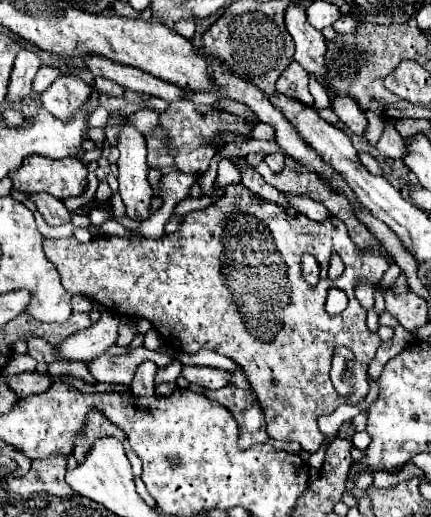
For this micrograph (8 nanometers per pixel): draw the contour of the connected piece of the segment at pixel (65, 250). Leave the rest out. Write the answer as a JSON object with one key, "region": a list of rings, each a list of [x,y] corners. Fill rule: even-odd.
{"region":[[[230,184],[216,202],[203,210],[186,214],[180,230],[174,234],[166,234],[158,239],[100,236],[92,238],[88,244],[78,242],[74,236],[62,240],[44,240],[44,254],[58,268],[62,284],[68,292],[88,296],[88,300],[102,304],[118,316],[150,320],[170,350],[196,354],[198,350],[206,348],[240,364],[260,400],[262,412],[266,416],[268,436],[274,440],[296,440],[304,450],[316,452],[322,444],[322,434],[316,424],[318,416],[332,414],[340,404],[356,406],[364,400],[342,398],[336,394],[328,376],[332,350],[336,346],[346,346],[356,358],[360,358],[360,362],[374,360],[382,340],[366,326],[366,310],[354,296],[354,282],[358,278],[378,282],[390,264],[380,254],[360,254],[350,240],[344,222],[334,216],[326,218],[324,222],[310,220],[302,212],[290,216],[276,202],[268,202],[252,194],[242,184]],[[232,204],[238,212],[238,220],[228,220]],[[302,254],[316,256],[322,268],[318,286],[308,286],[302,278]],[[332,254],[338,254],[344,262],[344,274],[338,280],[330,280],[328,276]],[[328,288],[344,290],[350,300],[348,308],[338,316],[328,316],[324,310]]]}

